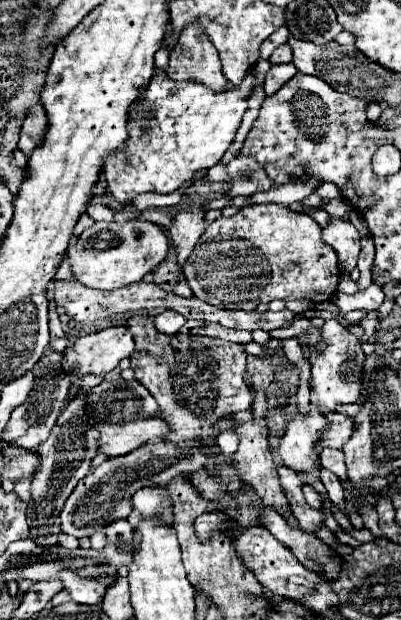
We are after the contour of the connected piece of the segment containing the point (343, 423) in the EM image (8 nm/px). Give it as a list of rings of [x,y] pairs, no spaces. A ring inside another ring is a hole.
[[[332,413],[330,415],[330,429],[324,433],[324,443],[322,443],[322,449],[324,447],[334,447],[334,449],[342,449],[346,445],[346,441],[352,437],[354,433],[354,417],[348,417],[348,415],[342,415],[342,413]]]

